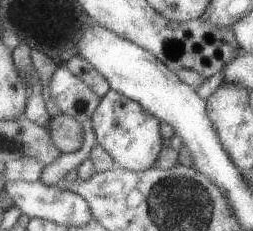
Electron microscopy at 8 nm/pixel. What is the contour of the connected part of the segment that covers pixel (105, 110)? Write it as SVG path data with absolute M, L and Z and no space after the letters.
M109 90L99 99L90 119L96 144L113 159L114 166L127 171L149 169L163 149L159 122L136 101L127 99L116 91Z

